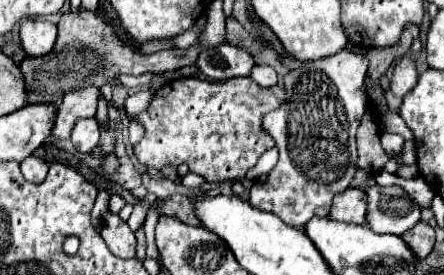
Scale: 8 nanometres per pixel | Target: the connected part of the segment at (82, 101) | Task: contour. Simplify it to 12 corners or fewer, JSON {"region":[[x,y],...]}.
{"region":[[94,86],[66,94],[50,136],[70,138],[80,118],[94,118],[100,92]]}

